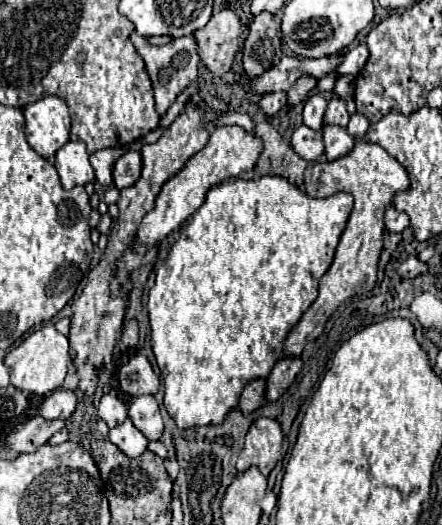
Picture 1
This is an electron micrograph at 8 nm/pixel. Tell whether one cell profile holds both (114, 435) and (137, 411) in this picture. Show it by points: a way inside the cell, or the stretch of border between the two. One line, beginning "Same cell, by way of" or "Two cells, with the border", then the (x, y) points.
Two cells, with the border (128, 418), (130, 418), (130, 421), (132, 421), (134, 427), (136, 427), (136, 429), (139, 429), (144, 434), (144, 437), (148, 439), (149, 442)

